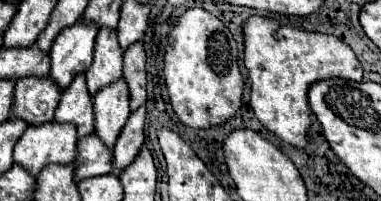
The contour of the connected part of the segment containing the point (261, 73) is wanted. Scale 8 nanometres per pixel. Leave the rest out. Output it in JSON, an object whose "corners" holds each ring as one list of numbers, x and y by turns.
{"corners":[[261,16,249,18,243,26,243,34,245,66,251,80,251,108,255,116,279,140,295,148,305,148,313,114,307,100,309,86,325,78,361,80,363,68,357,56,335,36,303,32,299,28,281,26,277,20]]}

